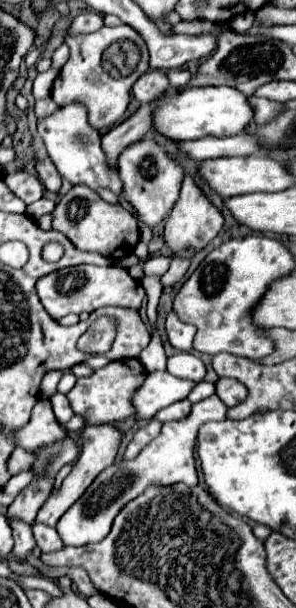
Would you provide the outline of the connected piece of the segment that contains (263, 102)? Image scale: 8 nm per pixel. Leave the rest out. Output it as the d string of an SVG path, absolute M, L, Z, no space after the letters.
M248 97L250 99L250 107L254 107L254 121L256 123L266 123L270 121L278 111L280 111L280 103L274 103L270 99L260 99L260 97Z

